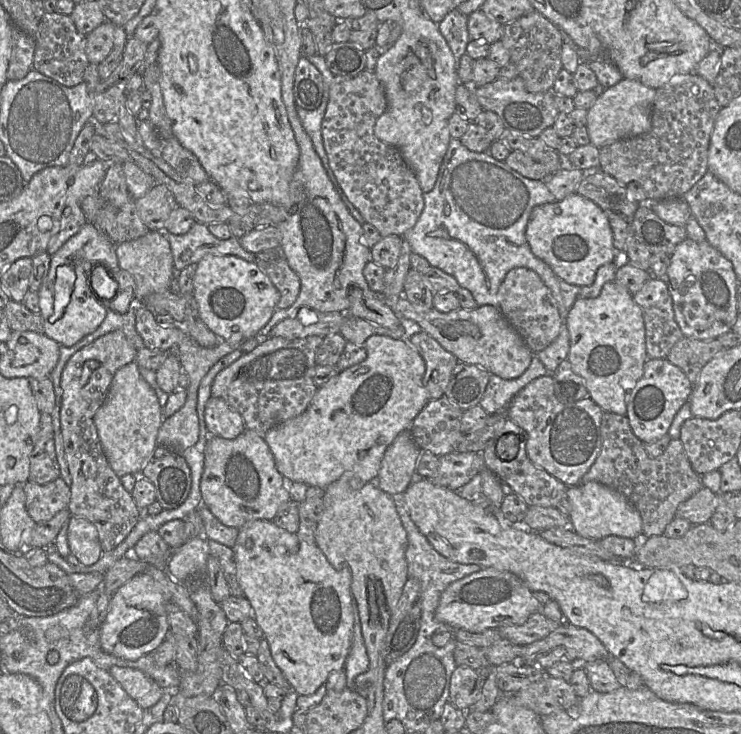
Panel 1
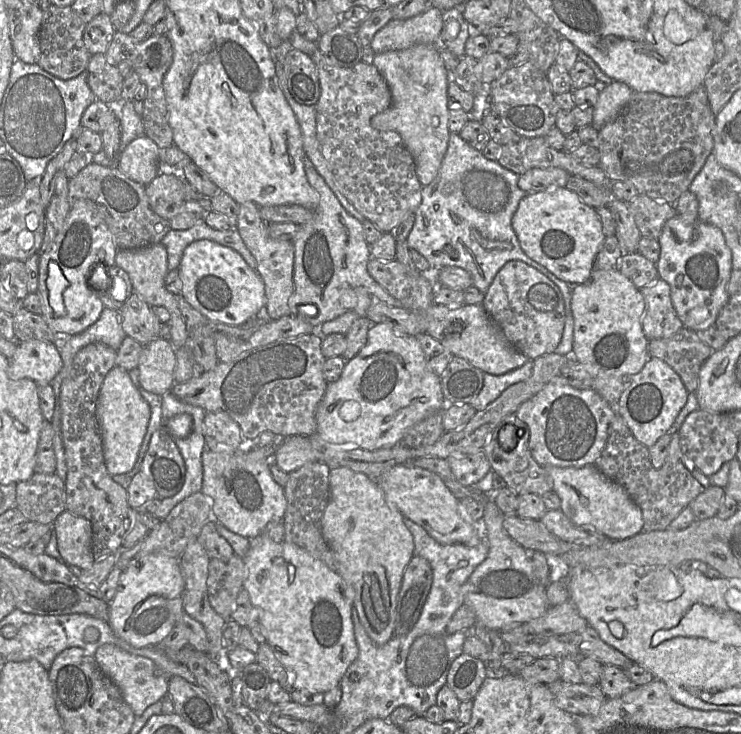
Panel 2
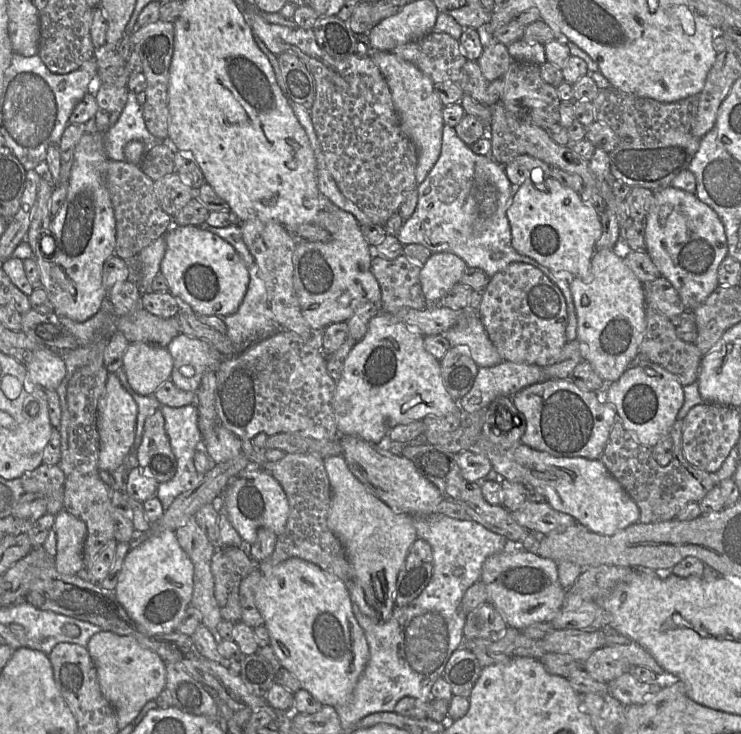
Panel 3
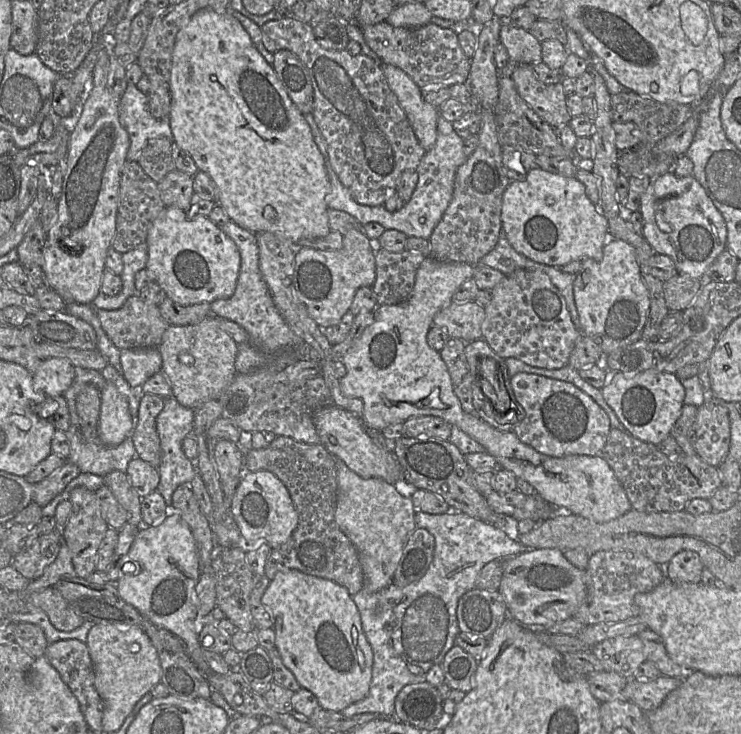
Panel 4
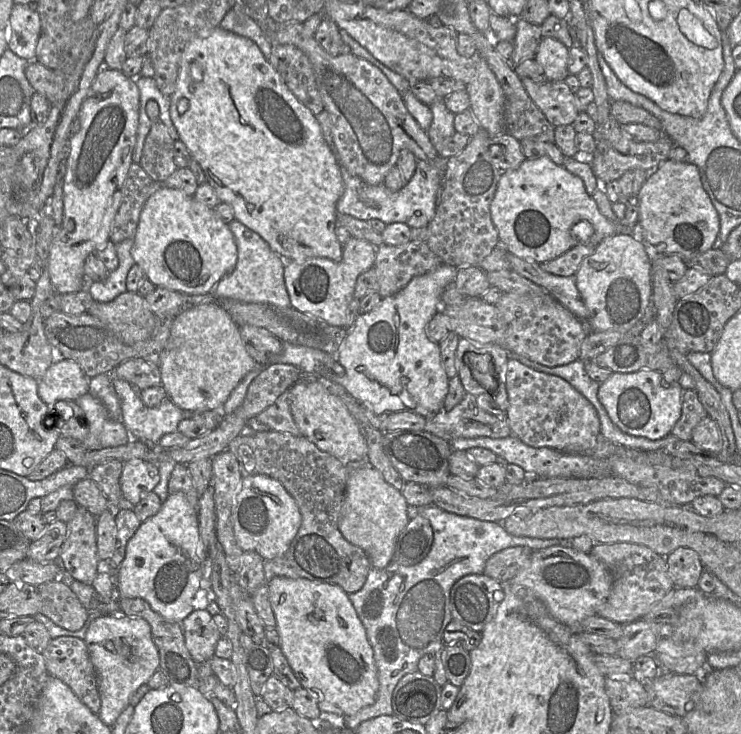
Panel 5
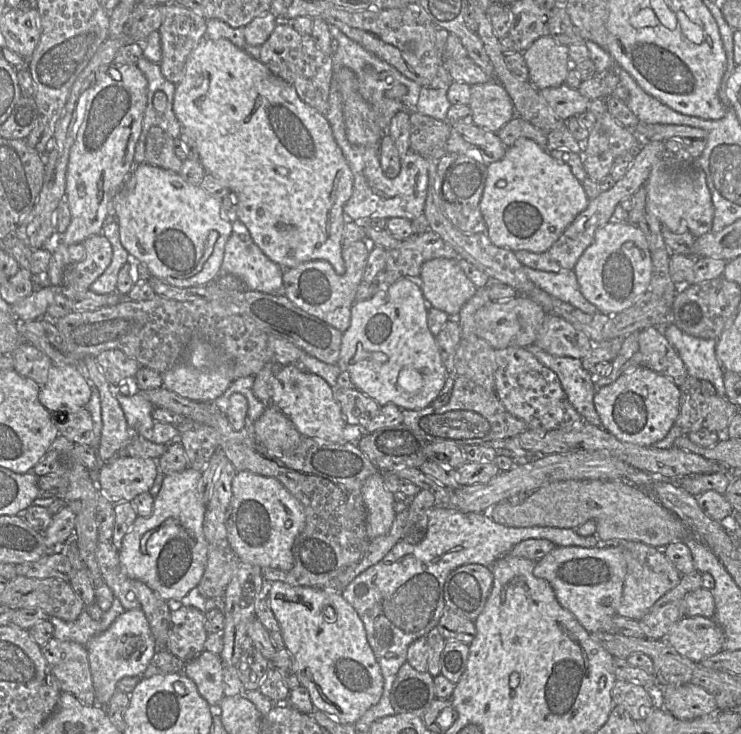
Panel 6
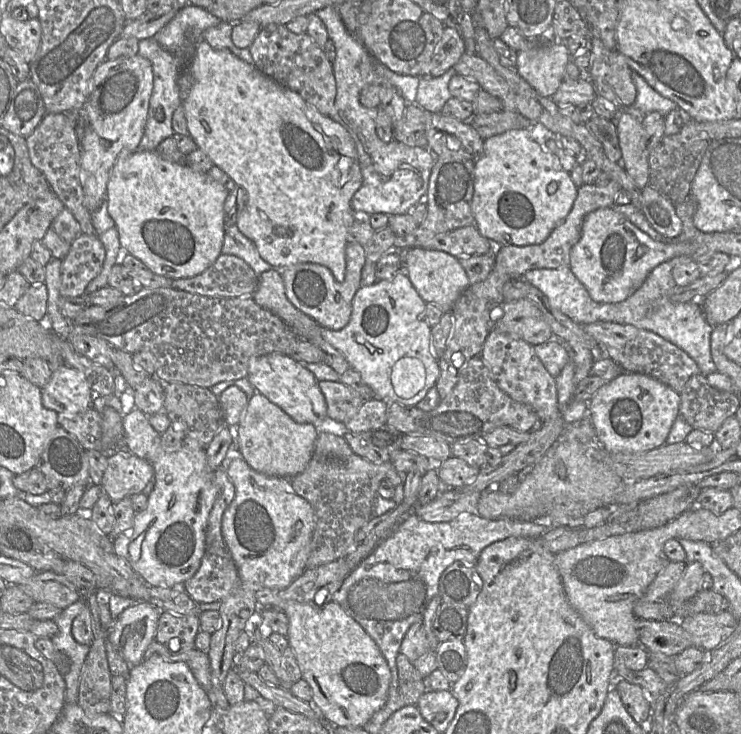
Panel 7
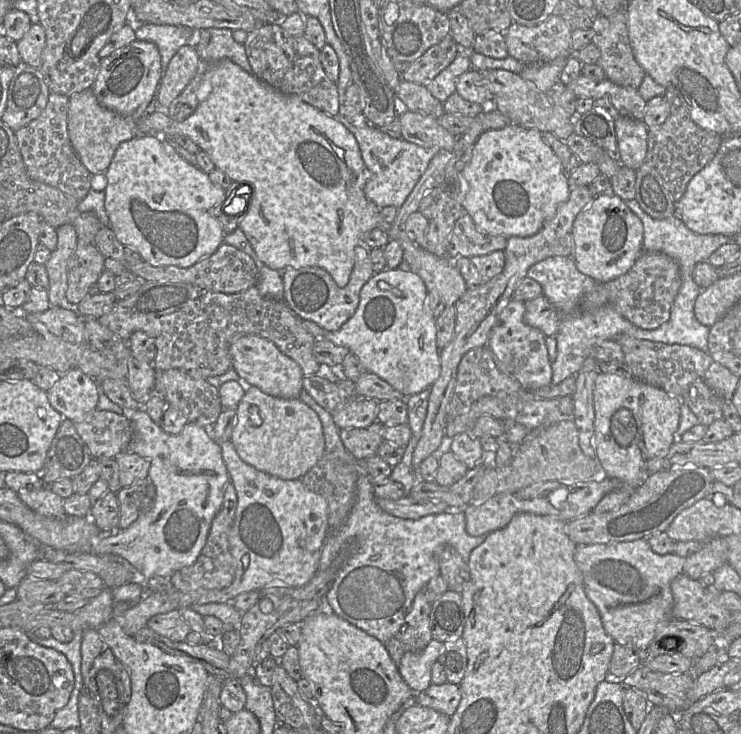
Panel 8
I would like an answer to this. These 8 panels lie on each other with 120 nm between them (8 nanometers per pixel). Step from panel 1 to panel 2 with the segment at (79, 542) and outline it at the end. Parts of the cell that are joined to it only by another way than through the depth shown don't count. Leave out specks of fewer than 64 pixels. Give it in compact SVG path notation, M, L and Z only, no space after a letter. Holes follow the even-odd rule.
M67 509L53 522L61 559L67 565L88 569L95 562L92 552L92 525L84 517Z

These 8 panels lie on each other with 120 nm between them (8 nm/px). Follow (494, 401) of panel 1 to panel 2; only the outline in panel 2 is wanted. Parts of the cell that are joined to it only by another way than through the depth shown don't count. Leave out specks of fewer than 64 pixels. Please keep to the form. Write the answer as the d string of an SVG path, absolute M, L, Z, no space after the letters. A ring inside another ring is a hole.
M529 360L522 367L503 375L495 376L484 373L483 387L478 396L470 403L470 405L472 405L477 411L484 410L507 388L530 378L532 372L533 361Z

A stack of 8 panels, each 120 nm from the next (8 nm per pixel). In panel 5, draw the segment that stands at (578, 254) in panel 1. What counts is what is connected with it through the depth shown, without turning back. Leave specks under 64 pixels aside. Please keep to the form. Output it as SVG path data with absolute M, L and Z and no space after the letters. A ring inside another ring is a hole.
M548 156L535 160L525 159L518 169L504 172L490 204L490 213L500 244L509 253L537 263L552 260L578 243L596 247L603 239L616 233L630 234L639 239L639 225L629 227L622 225L621 221L620 223L611 222L599 211L595 200L587 193L583 180L569 172L563 165L554 163ZM588 230L589 241L580 240L577 235L585 234Z

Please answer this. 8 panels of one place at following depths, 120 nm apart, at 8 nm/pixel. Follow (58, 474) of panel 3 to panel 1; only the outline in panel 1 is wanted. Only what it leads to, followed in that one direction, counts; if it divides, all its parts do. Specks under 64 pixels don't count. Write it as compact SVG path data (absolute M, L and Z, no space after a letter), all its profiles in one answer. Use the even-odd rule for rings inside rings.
M61 477L46 484L27 481L22 486L26 510L36 523L50 520L69 504L70 488Z

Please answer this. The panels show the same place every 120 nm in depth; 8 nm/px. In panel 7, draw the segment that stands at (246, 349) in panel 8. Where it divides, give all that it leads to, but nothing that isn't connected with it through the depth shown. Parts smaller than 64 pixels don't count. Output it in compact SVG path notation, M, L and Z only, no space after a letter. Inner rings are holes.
M271 353L251 358L247 379L256 392L279 406L297 423L311 423L318 427L328 416L326 400L319 387L319 381L304 364L295 361L289 355Z

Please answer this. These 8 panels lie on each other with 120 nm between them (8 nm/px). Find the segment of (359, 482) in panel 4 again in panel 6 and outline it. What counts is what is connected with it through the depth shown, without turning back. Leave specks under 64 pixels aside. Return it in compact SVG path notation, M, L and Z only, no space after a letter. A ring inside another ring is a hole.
M382 472L366 479L362 496L367 510L366 531L369 540L387 535L397 515L394 509L396 499L386 489Z

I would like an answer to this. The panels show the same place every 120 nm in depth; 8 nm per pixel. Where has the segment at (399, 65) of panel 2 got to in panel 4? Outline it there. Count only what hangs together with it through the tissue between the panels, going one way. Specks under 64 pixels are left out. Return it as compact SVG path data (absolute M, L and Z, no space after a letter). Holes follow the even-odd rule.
M388 63L379 66L404 110L419 143L426 152L429 151L437 138L438 108L423 99L421 88L403 70Z

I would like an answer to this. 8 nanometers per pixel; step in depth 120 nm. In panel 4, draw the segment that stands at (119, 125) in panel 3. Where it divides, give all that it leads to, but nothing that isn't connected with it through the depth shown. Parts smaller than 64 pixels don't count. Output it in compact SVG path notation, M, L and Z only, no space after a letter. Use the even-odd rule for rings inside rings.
M128 83L120 99L119 118L130 139L128 161L138 161L143 147L151 138L165 137L174 142L170 117L154 118L149 111L148 96L136 85Z

